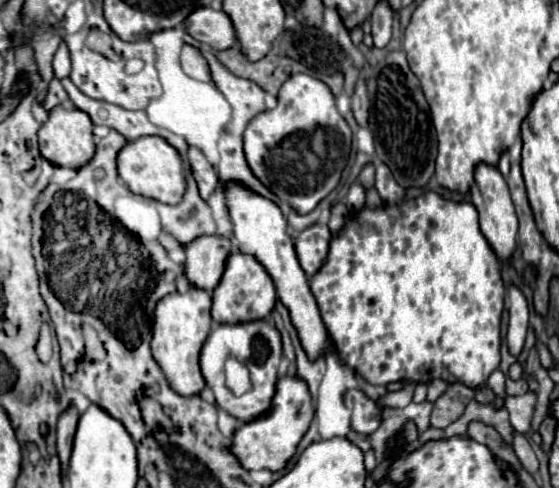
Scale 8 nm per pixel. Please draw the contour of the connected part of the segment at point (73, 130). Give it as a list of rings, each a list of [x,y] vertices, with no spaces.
[[[57,105],[49,111],[49,119],[41,125],[39,129],[39,151],[45,159],[49,159],[55,165],[61,167],[81,167],[85,165],[93,153],[95,153],[95,143],[93,143],[93,123],[91,117],[79,109],[65,109],[63,105]]]

